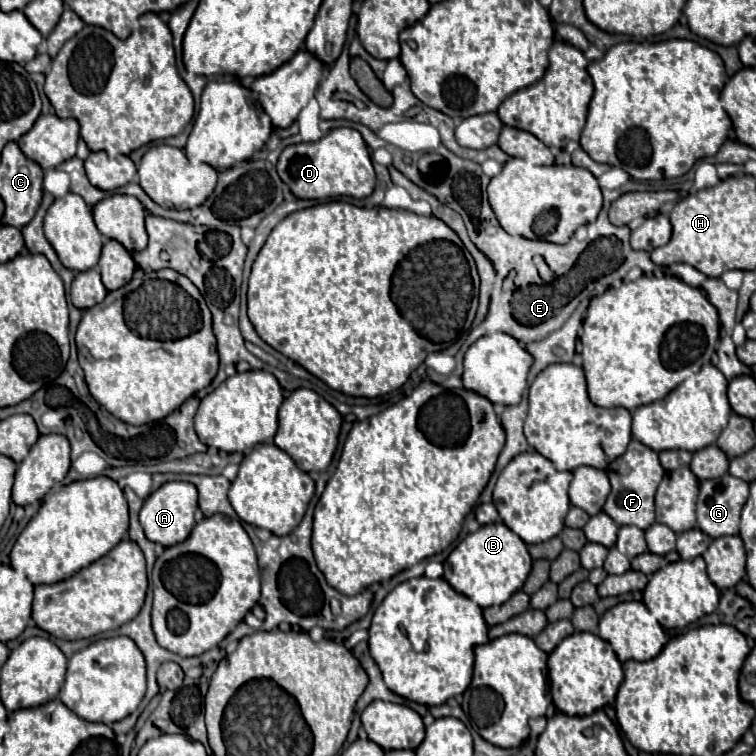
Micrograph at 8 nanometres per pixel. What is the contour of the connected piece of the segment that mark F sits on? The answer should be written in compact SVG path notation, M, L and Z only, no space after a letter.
M632 439L626 453L622 457L618 457L616 461L612 461L608 465L606 473L610 479L612 491L606 499L604 513L614 517L614 521L618 521L618 525L636 525L640 529L648 529L656 521L654 519L654 493L664 475L664 467L660 465L658 453L652 451L650 447L646 447L644 443Z

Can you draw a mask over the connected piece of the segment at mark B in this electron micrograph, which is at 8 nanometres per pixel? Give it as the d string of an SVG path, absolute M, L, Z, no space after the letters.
M502 521L482 525L478 531L464 537L458 547L446 559L450 577L444 577L458 593L470 597L482 609L490 605L502 605L508 601L518 589L522 589L530 569L532 557L526 549L526 543L508 529Z

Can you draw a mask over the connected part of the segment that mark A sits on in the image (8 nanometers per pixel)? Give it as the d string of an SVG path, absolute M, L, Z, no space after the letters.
M168 481L160 485L154 493L150 493L148 499L144 499L144 505L140 511L140 525L150 541L166 547L176 545L190 535L196 523L194 519L196 509L198 509L198 491L194 489L194 485L186 481Z

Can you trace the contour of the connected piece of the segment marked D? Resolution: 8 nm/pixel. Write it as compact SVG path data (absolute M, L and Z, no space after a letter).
M338 127L312 143L288 145L278 159L278 175L298 199L328 199L338 195L368 197L376 185L368 145L356 129Z

